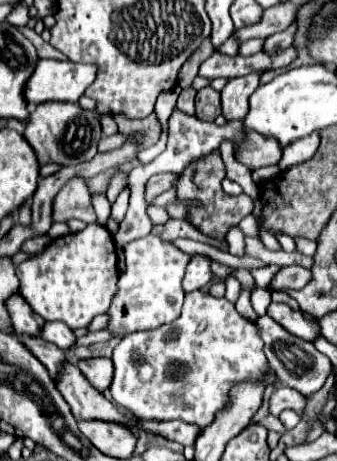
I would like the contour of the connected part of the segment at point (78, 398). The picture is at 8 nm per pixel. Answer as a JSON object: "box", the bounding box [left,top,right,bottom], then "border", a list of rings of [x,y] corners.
{"box":[58,363,134,429],"border":[[[70,363],[64,365],[64,373],[58,379],[58,389],[66,399],[66,403],[70,405],[76,421],[96,419],[96,421],[122,423],[124,427],[134,429],[132,421],[114,403],[110,403],[100,391],[96,391],[82,375],[82,371],[78,371],[78,367]]]}

